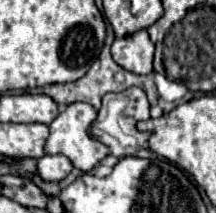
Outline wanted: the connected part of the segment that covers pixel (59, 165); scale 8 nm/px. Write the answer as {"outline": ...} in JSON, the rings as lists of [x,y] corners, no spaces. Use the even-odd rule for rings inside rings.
{"outline":[[[56,154],[56,156],[42,156],[38,160],[38,176],[44,182],[62,182],[68,174],[72,172],[72,164],[66,156]]]}

